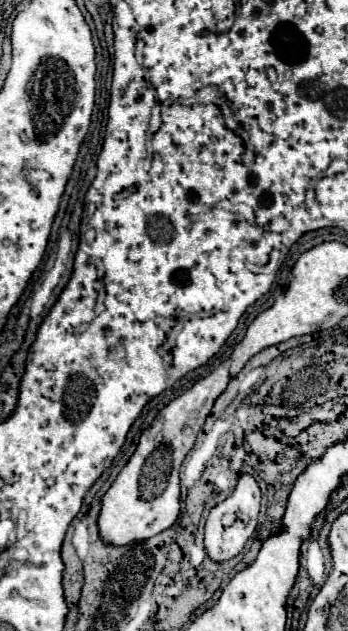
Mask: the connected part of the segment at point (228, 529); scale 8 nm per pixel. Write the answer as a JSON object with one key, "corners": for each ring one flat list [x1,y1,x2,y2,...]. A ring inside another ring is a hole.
{"corners":[[242,474,236,490,220,504,216,504,208,518,206,518,206,528,204,528,204,548,208,556,214,562,224,562,234,558,236,554,242,552,246,540,252,536,257,525,260,512,260,486,250,474]]}

